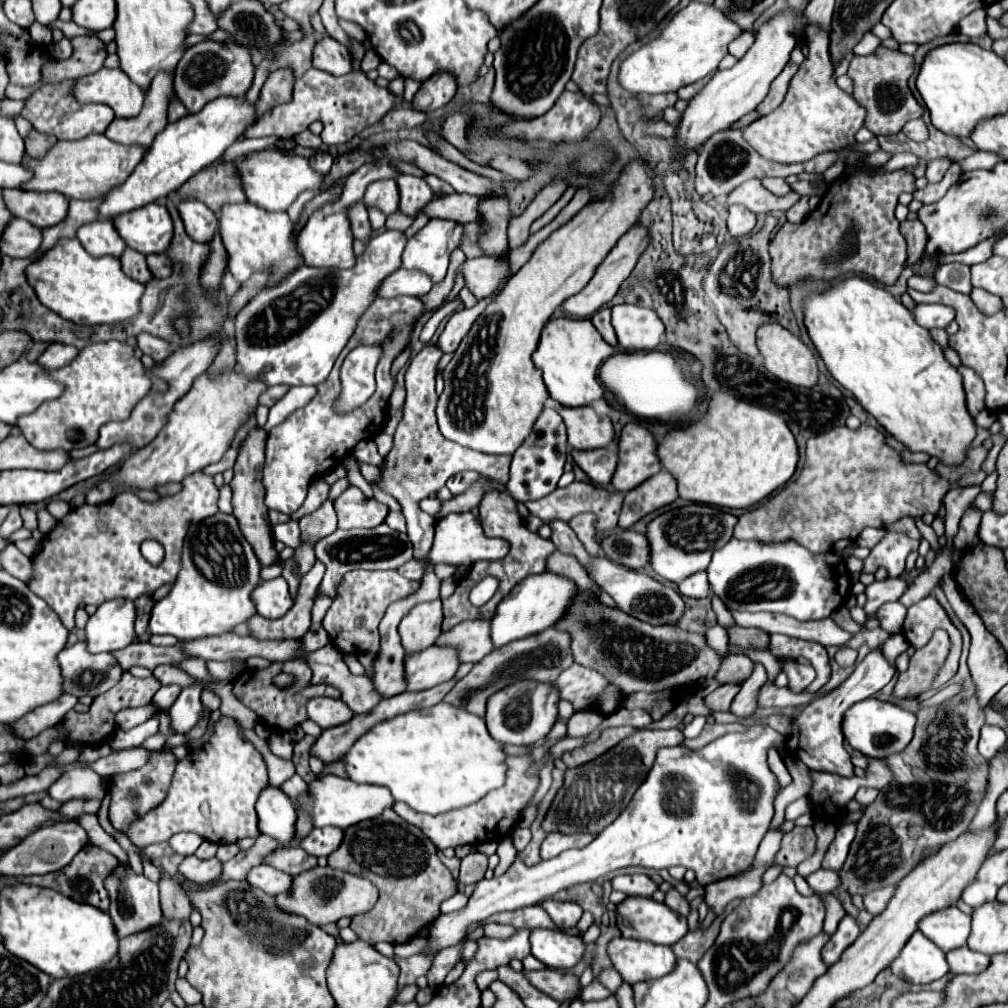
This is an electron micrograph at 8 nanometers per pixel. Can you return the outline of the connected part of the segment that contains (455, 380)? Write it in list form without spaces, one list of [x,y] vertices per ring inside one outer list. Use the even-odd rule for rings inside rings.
[[[632,160],[618,178],[614,192],[590,202],[574,220],[552,232],[530,262],[508,280],[498,298],[486,306],[444,368],[446,386],[436,416],[440,432],[448,440],[486,454],[514,454],[524,442],[548,398],[542,372],[532,362],[542,328],[566,298],[578,294],[590,282],[598,264],[618,238],[634,226],[652,194],[646,160]]]

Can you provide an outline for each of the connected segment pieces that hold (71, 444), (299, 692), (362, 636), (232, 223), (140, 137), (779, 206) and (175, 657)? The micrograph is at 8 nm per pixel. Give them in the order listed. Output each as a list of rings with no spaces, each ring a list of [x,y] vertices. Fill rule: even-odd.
[[[120,340],[84,346],[70,364],[48,372],[64,386],[64,392],[40,404],[32,414],[18,418],[24,438],[38,450],[72,450],[94,444],[102,424],[126,420],[136,402],[152,388],[152,380],[146,376],[140,358],[134,356],[134,348]]]
[[[296,658],[296,660],[290,660],[290,662],[272,664],[266,670],[254,670],[250,674],[248,672],[240,674],[236,678],[236,682],[234,682],[234,694],[238,696],[238,700],[242,704],[246,704],[248,708],[252,708],[268,728],[290,730],[290,728],[298,726],[300,722],[304,722],[308,718],[306,716],[306,702],[310,698],[314,698],[314,696],[340,698],[340,690],[338,688],[328,686],[328,684],[310,684],[310,678],[312,678],[312,670],[310,670],[308,662],[302,660],[302,658]],[[278,672],[286,672],[286,674],[294,676],[294,684],[286,686],[286,688],[280,688],[280,686],[272,684],[272,678]]]
[[[352,570],[342,578],[338,588],[338,596],[334,598],[332,606],[328,608],[322,626],[330,634],[332,644],[340,648],[344,654],[362,654],[362,652],[378,652],[380,638],[378,638],[378,624],[386,612],[386,608],[420,588],[420,582],[408,580],[400,576],[398,570],[386,572],[366,572],[366,570]]]
[[[250,202],[228,204],[222,208],[222,214],[220,214],[220,232],[228,252],[228,270],[232,272],[238,284],[244,284],[252,272],[272,268],[272,274],[268,274],[266,286],[276,286],[284,278],[288,278],[298,266],[304,264],[296,248],[294,224],[286,212],[270,214]]]
[[[158,72],[146,90],[146,102],[142,114],[136,118],[114,118],[104,132],[110,140],[122,144],[142,144],[148,146],[158,132],[168,124],[166,110],[174,98],[174,74]]]
[[[746,180],[744,184],[740,184],[738,188],[734,188],[728,196],[728,206],[732,204],[742,204],[748,210],[752,210],[754,214],[766,214],[772,210],[788,210],[792,208],[796,202],[800,200],[798,192],[790,192],[786,196],[776,196],[772,192],[768,192],[760,180]]]
[[[132,642],[130,646],[112,652],[112,656],[122,666],[122,670],[130,670],[132,666],[144,666],[154,670],[160,664],[176,664],[186,658],[178,650],[178,646],[162,648],[162,646],[152,646],[150,642]]]

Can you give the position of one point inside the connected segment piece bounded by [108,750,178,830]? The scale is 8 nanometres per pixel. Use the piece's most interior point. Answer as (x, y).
(131, 793)

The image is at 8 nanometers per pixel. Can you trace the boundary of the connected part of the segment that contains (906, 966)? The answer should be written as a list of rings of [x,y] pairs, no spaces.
[[[922,932],[912,934],[910,942],[906,942],[900,956],[890,964],[890,970],[896,976],[914,984],[928,984],[940,980],[950,972],[946,952]]]

